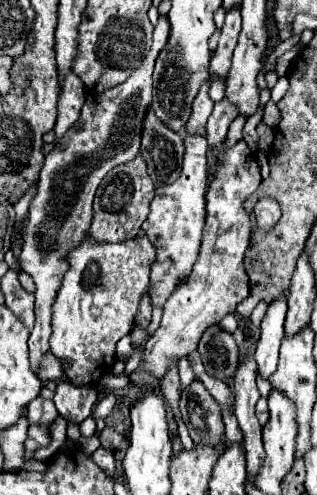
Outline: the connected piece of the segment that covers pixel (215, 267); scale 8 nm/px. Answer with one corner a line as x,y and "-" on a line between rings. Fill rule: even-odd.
244,140
228,146
222,152
222,158
216,158
212,182
206,192
208,214
200,256
190,276
180,280
176,290
166,300
160,328
146,342
140,370
148,370
156,378
162,378
170,360
180,360
196,350
200,334
210,324
220,322
228,312
234,312
236,306
250,294
250,282
244,270
244,252
250,244
250,216
244,202
256,192
260,182
262,178
256,156

